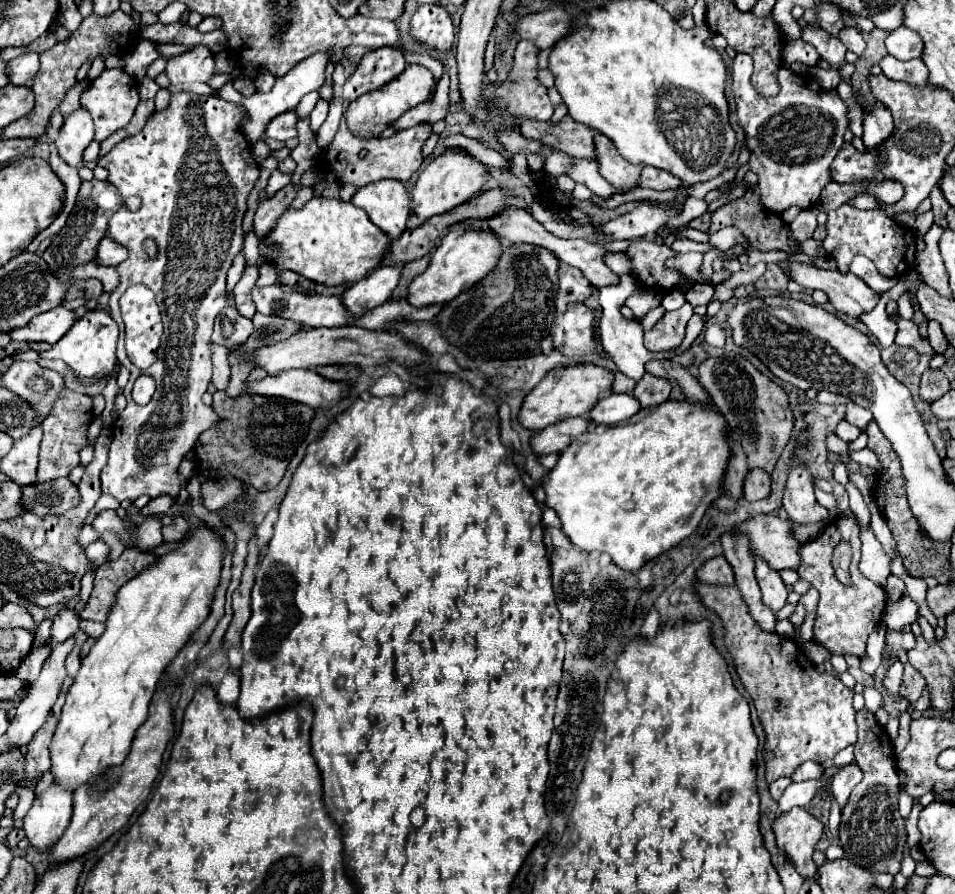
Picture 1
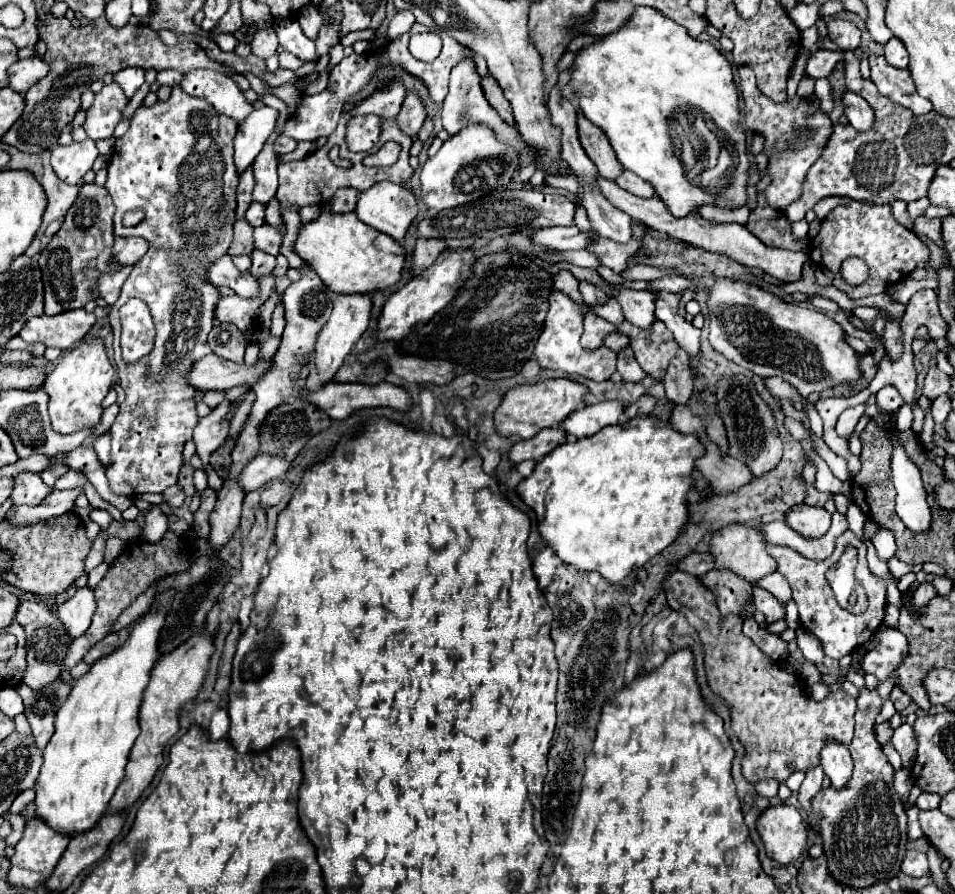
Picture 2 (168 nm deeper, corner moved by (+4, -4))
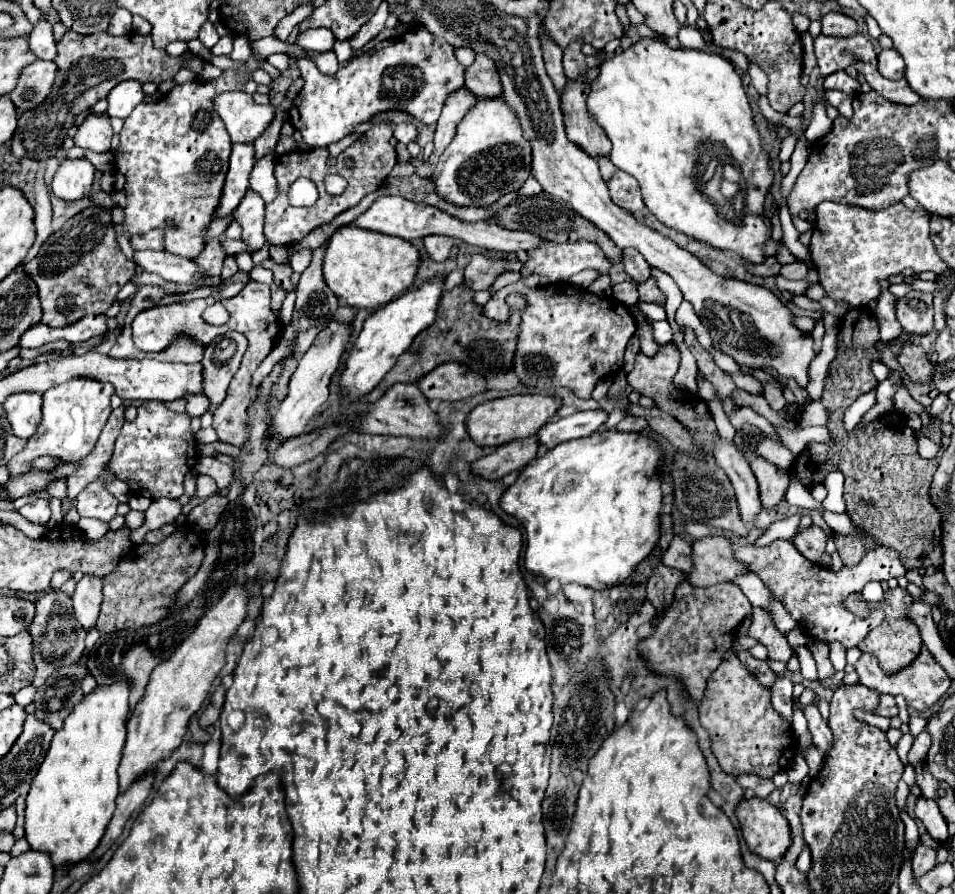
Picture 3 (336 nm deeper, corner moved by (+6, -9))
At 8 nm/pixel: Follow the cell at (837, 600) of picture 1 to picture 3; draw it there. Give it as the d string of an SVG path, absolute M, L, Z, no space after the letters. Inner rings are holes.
M774 540L772 544L764 548L756 548L748 544L744 548L738 548L734 552L734 558L742 562L750 572L760 576L760 580L766 584L772 596L784 604L790 616L796 622L800 622L808 630L810 636L824 642L838 640L846 648L858 646L858 642L882 622L882 610L872 610L868 616L862 618L862 616L852 614L850 610L844 610L844 598L854 592L862 592L864 584L870 580L890 580L890 578L900 578L906 574L900 554L888 546L878 546L876 550L864 554L858 566L854 568L844 566L840 572L822 568L806 560L790 540Z

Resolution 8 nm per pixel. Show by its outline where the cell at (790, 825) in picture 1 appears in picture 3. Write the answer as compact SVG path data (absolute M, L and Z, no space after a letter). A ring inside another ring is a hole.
M754 796L740 802L734 812L750 852L770 862L778 862L786 854L786 846L790 846L790 830L780 808Z

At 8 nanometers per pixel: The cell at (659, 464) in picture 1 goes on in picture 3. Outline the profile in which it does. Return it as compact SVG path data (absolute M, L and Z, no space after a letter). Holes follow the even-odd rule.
M588 410L546 422L536 434L538 442L548 448L556 446L556 442L562 444L548 450L544 456L534 458L500 498L500 508L526 528L530 542L530 550L526 550L526 570L544 578L546 582L558 578L560 584L576 582L594 590L612 588L626 580L658 544L662 506L662 490L658 478L660 446L648 436L634 432L596 432L604 420L606 412Z

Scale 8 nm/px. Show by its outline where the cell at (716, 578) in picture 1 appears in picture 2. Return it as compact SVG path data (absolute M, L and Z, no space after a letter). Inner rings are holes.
M690 553L678 563L678 569L684 573L690 573L694 577L700 577L716 567L716 561L710 553Z

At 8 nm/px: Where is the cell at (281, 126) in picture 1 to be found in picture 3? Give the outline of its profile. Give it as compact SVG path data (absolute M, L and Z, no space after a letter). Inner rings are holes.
M426 28L406 32L404 38L382 40L334 76L324 76L310 60L298 60L298 66L306 84L296 97L289 116L292 126L310 148L326 148L346 138L358 124L390 110L408 112L430 126L438 120L446 96L464 86L464 66L454 58L454 48L446 40L442 40L440 46L440 40Z

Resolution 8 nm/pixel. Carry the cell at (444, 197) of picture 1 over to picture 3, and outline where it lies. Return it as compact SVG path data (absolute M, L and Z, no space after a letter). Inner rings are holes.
M476 96L476 104L466 112L466 116L456 124L456 134L446 152L440 156L440 162L434 172L434 184L438 194L458 206L486 206L496 202L500 196L508 192L516 192L526 178L530 176L532 164L532 146L522 136L522 128L518 122L516 112L508 106L508 102L500 98Z

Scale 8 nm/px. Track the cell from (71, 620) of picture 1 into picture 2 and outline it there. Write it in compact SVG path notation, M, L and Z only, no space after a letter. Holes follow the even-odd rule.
M84 587L76 595L58 607L58 619L70 637L80 637L92 621L94 615L94 591Z

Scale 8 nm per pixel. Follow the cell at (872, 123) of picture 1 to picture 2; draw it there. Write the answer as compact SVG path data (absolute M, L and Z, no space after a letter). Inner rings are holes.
M848 91L844 97L844 107L846 107L846 117L850 121L850 125L860 131L860 133L866 133L872 129L872 123L874 123L874 111L872 107L856 93Z

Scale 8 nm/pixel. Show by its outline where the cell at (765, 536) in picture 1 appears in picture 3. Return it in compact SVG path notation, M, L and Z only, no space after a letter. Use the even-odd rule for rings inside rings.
M722 536L694 540L692 562L692 570L686 572L686 580L692 586L714 586L718 582L730 582L738 574L746 574L746 568L734 560L730 540Z

